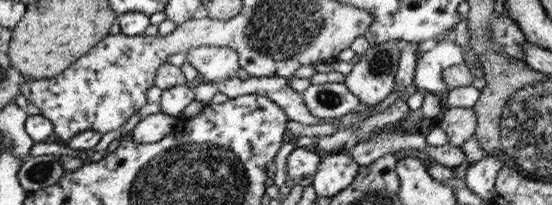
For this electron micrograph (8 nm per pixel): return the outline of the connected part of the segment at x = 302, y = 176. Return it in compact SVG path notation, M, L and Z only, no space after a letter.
M296 147L287 158L287 173L297 185L311 186L317 175L322 154L310 147Z

